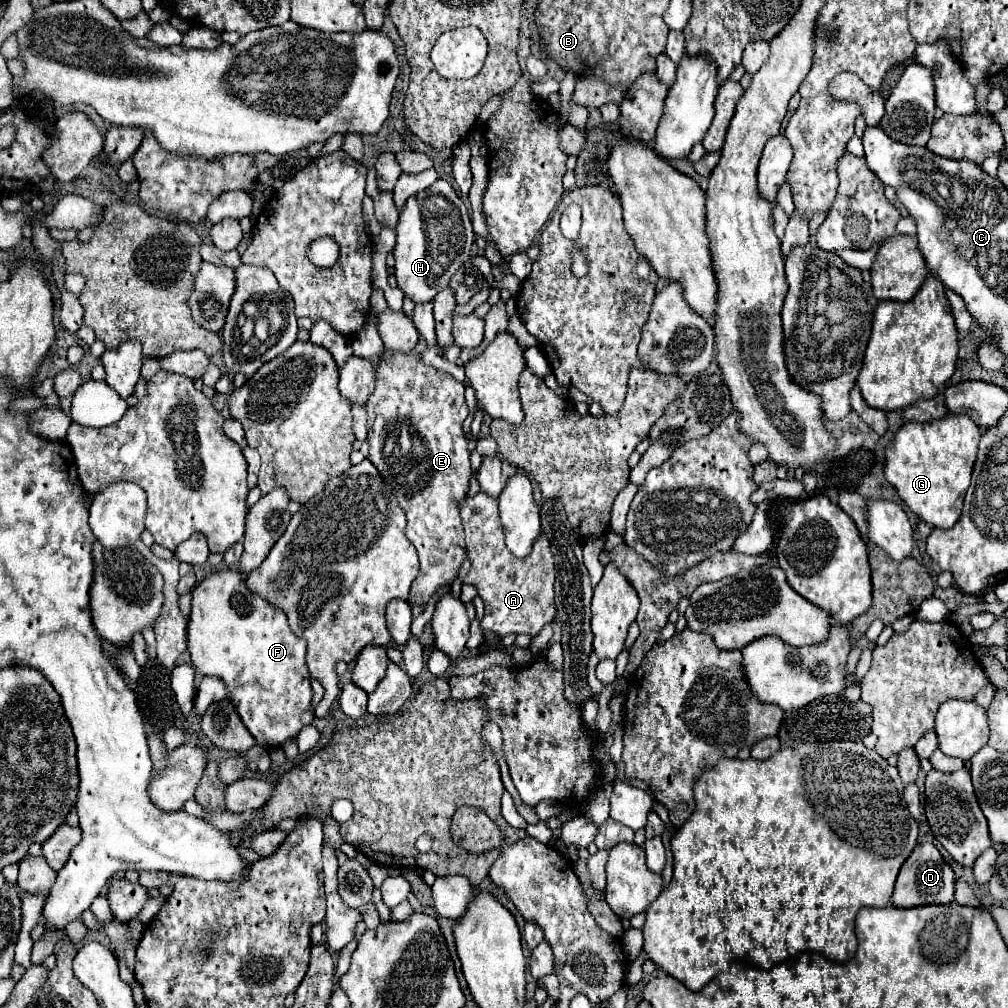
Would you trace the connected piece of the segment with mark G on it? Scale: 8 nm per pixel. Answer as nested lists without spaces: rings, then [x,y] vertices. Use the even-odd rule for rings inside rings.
[[[946,415],[940,421],[932,423],[918,423],[908,421],[904,423],[898,433],[894,435],[892,443],[886,447],[886,459],[884,459],[884,475],[890,481],[890,485],[896,487],[900,499],[930,527],[952,527],[960,513],[962,513],[962,501],[964,493],[970,485],[972,465],[976,461],[980,441],[980,427],[968,417],[968,415]]]

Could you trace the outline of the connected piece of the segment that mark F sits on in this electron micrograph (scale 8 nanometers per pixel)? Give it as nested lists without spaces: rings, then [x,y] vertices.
[[[222,569],[206,575],[192,591],[192,609],[188,619],[188,651],[192,665],[202,675],[220,677],[228,685],[228,697],[236,705],[244,725],[254,735],[256,743],[278,747],[282,741],[292,739],[298,731],[312,723],[310,709],[310,673],[306,667],[306,641],[300,641],[288,625],[286,615],[252,593],[244,579],[238,579],[236,569]]]

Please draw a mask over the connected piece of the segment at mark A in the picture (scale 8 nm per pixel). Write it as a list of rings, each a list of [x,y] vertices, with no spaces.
[[[478,491],[474,497],[466,495],[460,501],[460,517],[466,531],[466,549],[470,559],[470,569],[462,579],[462,585],[476,587],[478,595],[486,603],[486,613],[480,621],[482,629],[498,635],[524,633],[536,637],[540,629],[546,623],[550,623],[556,615],[556,603],[554,603],[556,573],[548,537],[540,533],[530,555],[526,555],[524,559],[514,557],[504,543],[496,497],[482,491]]]

